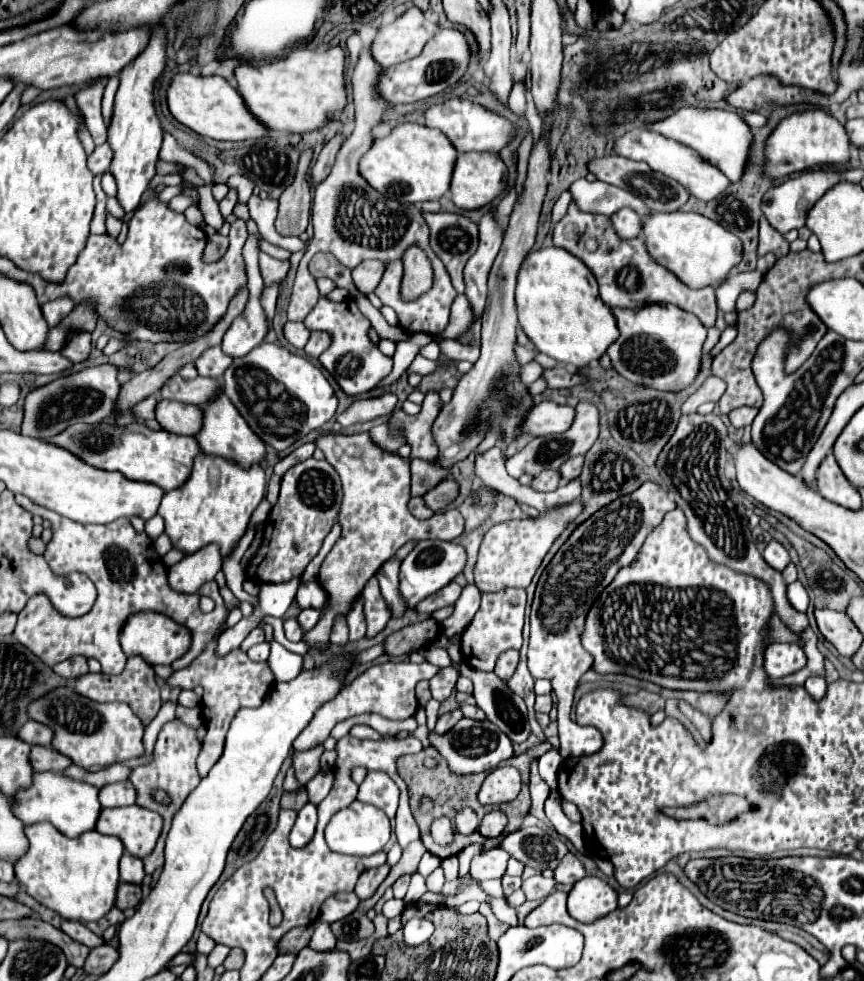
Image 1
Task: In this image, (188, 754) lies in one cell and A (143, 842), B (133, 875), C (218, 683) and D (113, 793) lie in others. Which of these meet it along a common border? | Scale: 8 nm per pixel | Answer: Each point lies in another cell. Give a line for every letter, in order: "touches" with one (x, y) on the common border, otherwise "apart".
A: touches (161, 829)
B: touches (143, 866)
C: touches (196, 760)
D: touches (134, 789)

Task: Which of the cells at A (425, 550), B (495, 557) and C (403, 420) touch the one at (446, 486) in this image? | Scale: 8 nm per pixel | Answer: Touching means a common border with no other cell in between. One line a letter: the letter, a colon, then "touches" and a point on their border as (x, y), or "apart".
A: apart
B: apart
C: apart

